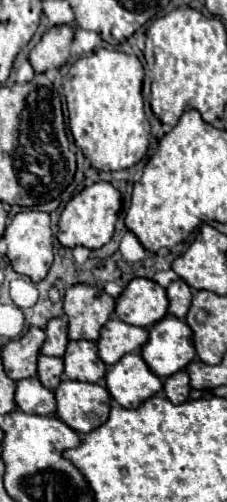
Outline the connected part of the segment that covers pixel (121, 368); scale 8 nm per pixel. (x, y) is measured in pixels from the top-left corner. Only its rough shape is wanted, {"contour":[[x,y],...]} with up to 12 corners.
{"contour":[[140,354],[106,370],[112,400],[136,408],[162,390]]}

